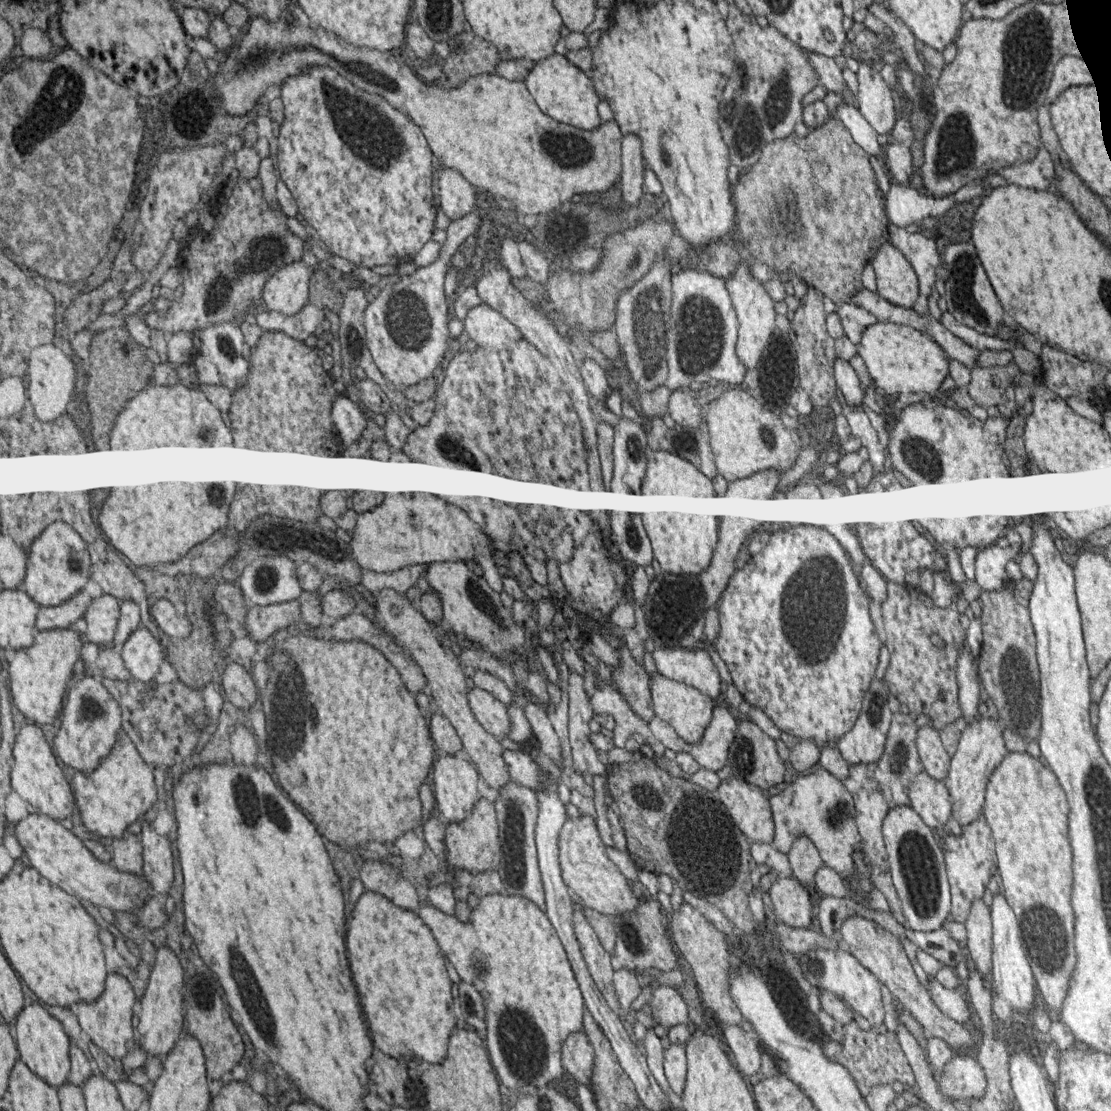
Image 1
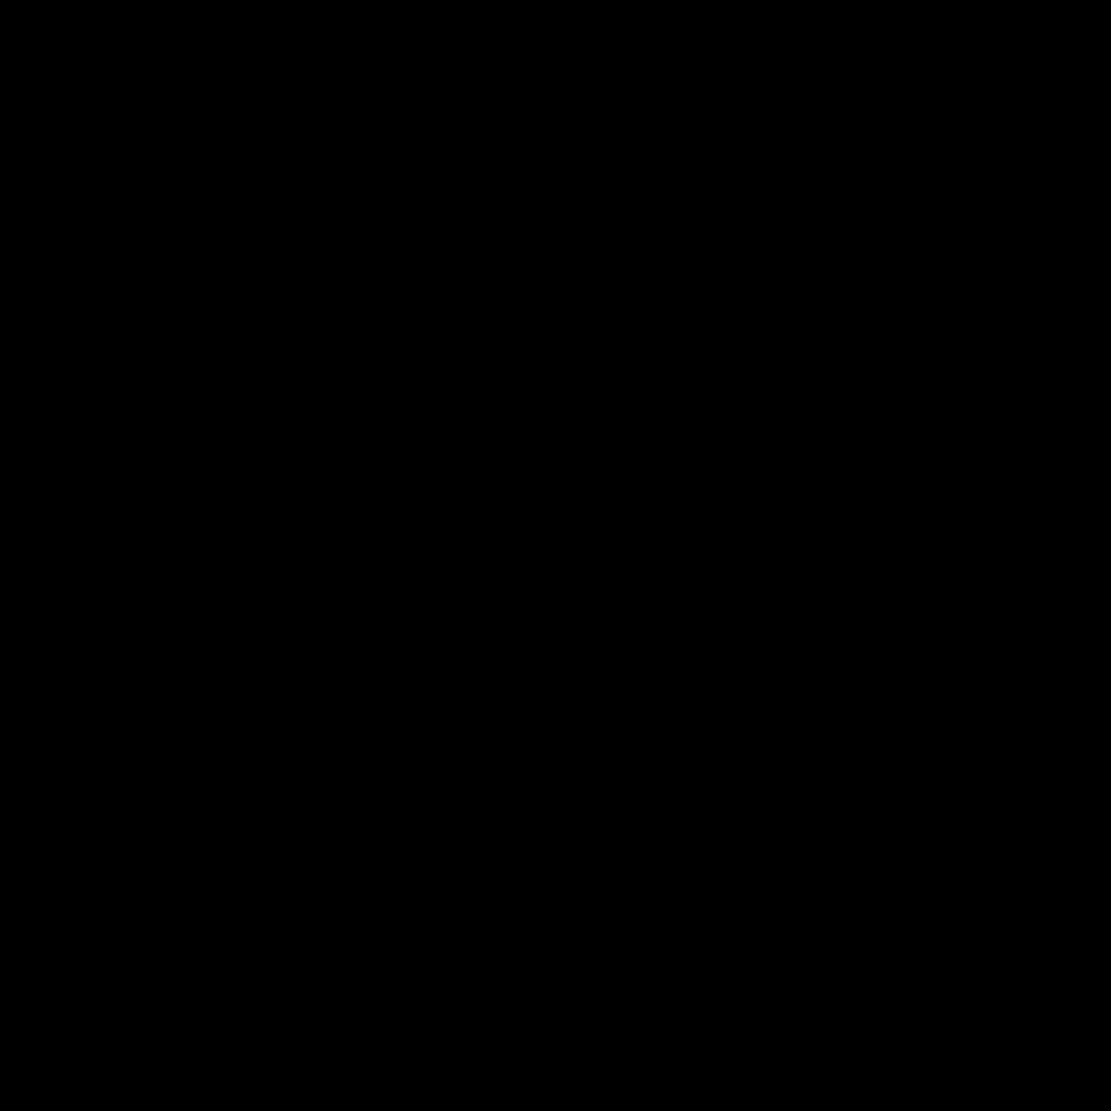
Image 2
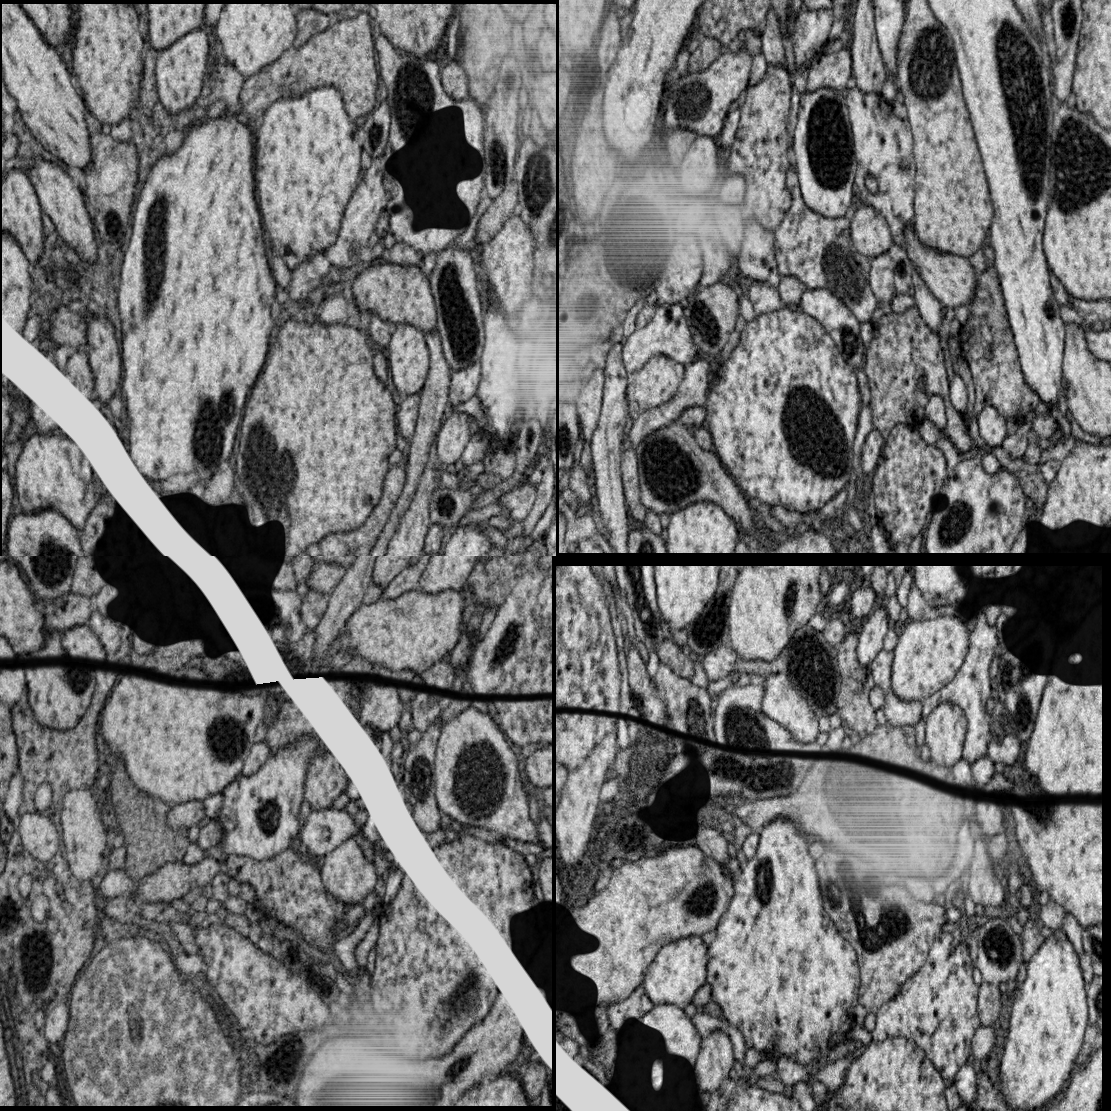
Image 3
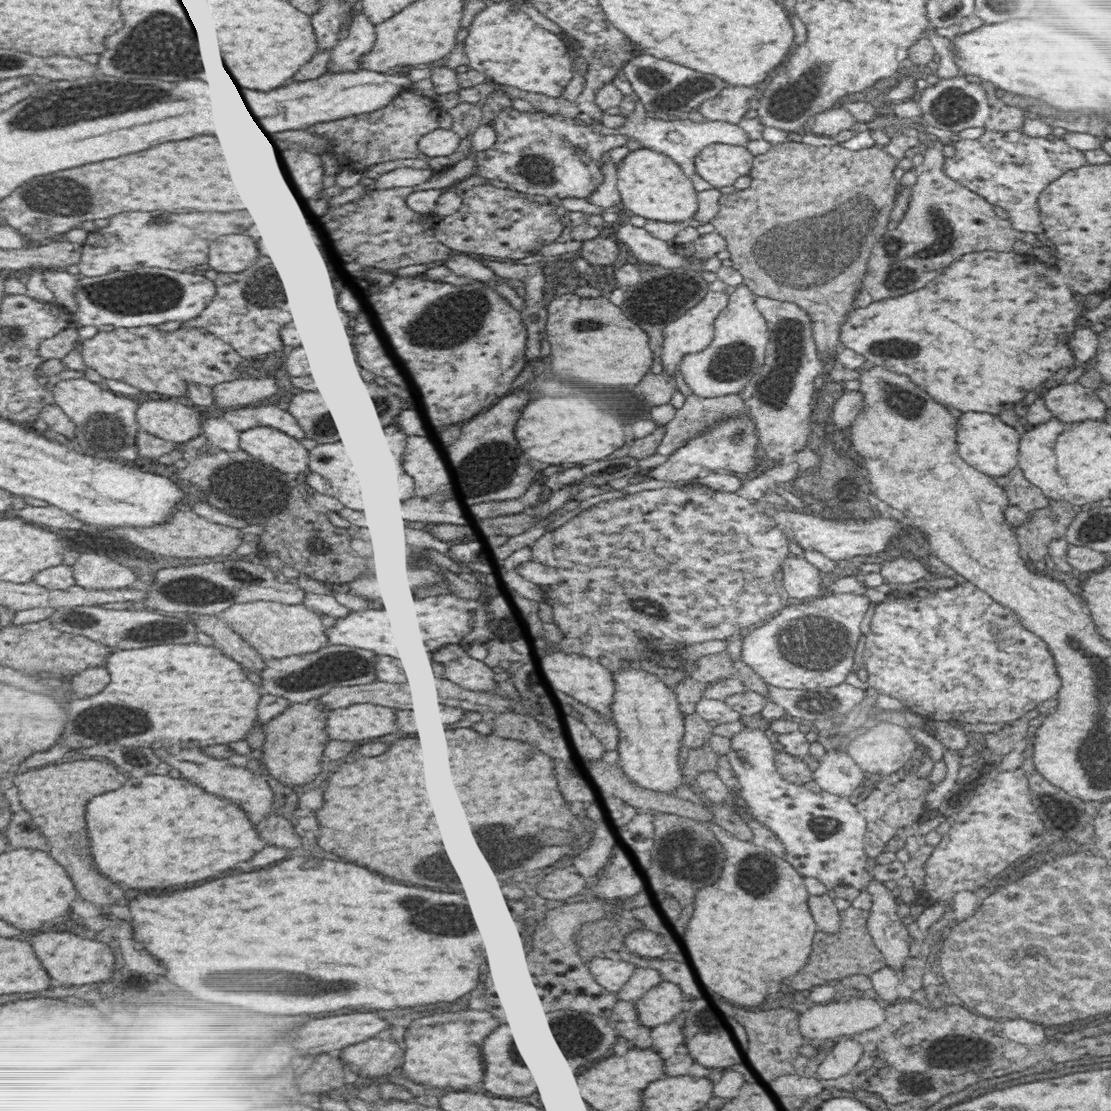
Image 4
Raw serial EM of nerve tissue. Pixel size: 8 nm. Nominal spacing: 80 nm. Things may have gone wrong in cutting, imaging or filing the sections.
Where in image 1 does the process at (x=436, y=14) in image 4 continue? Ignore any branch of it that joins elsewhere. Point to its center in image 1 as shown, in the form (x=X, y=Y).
(x=1097, y=593)

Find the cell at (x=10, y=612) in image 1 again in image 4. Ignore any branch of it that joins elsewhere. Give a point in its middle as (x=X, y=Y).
(x=670, y=1098)

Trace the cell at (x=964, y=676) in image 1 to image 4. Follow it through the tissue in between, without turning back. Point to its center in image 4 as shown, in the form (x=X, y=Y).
(x=134, y=241)

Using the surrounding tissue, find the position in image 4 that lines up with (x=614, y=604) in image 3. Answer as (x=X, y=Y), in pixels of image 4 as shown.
(x=603, y=500)

